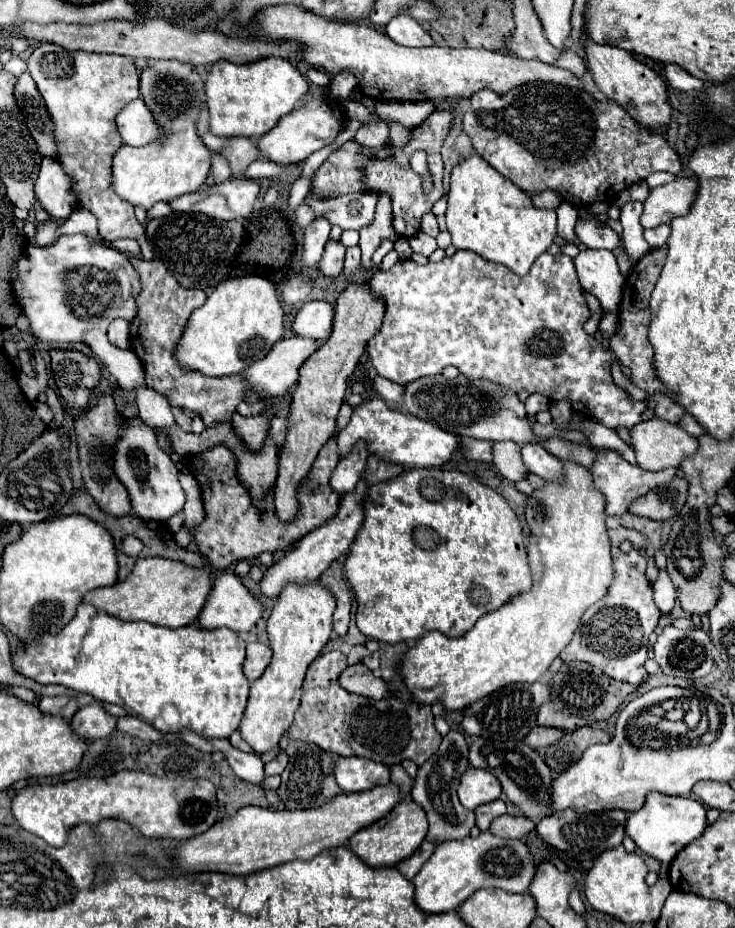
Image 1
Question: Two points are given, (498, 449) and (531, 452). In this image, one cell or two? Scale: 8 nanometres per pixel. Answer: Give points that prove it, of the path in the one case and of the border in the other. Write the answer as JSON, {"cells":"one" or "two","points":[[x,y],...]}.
{"cells":"two","points":[[520,445],[521,458],[524,462],[524,465],[528,468],[529,473]]}

